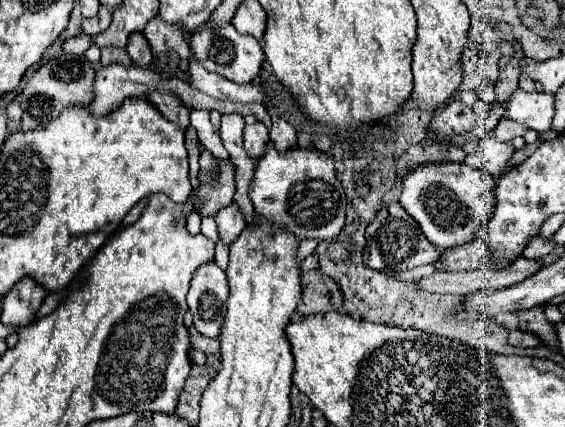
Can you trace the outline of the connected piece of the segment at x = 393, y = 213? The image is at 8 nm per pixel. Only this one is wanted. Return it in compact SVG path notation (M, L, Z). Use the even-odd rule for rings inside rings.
M387 203L379 209L365 231L365 239L369 251L369 259L365 259L365 265L377 271L405 271L419 265L435 263L435 259L439 259L441 255L441 251L421 233L415 219L399 203Z

